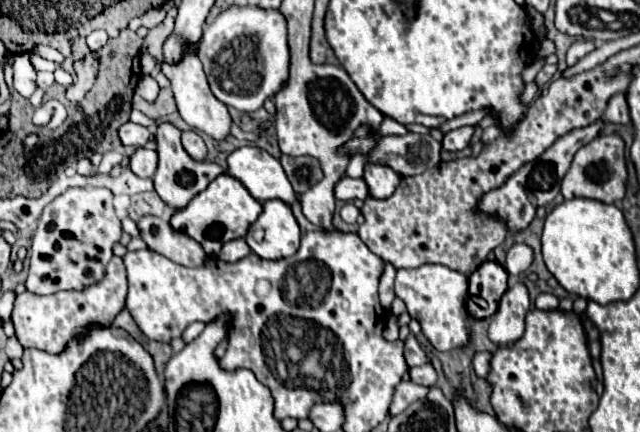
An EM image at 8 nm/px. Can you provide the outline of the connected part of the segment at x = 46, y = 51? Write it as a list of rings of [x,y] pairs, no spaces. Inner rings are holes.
[[[39,45],[33,51],[42,58],[49,61],[56,61],[58,64],[61,64],[64,61],[62,54],[50,46]]]

